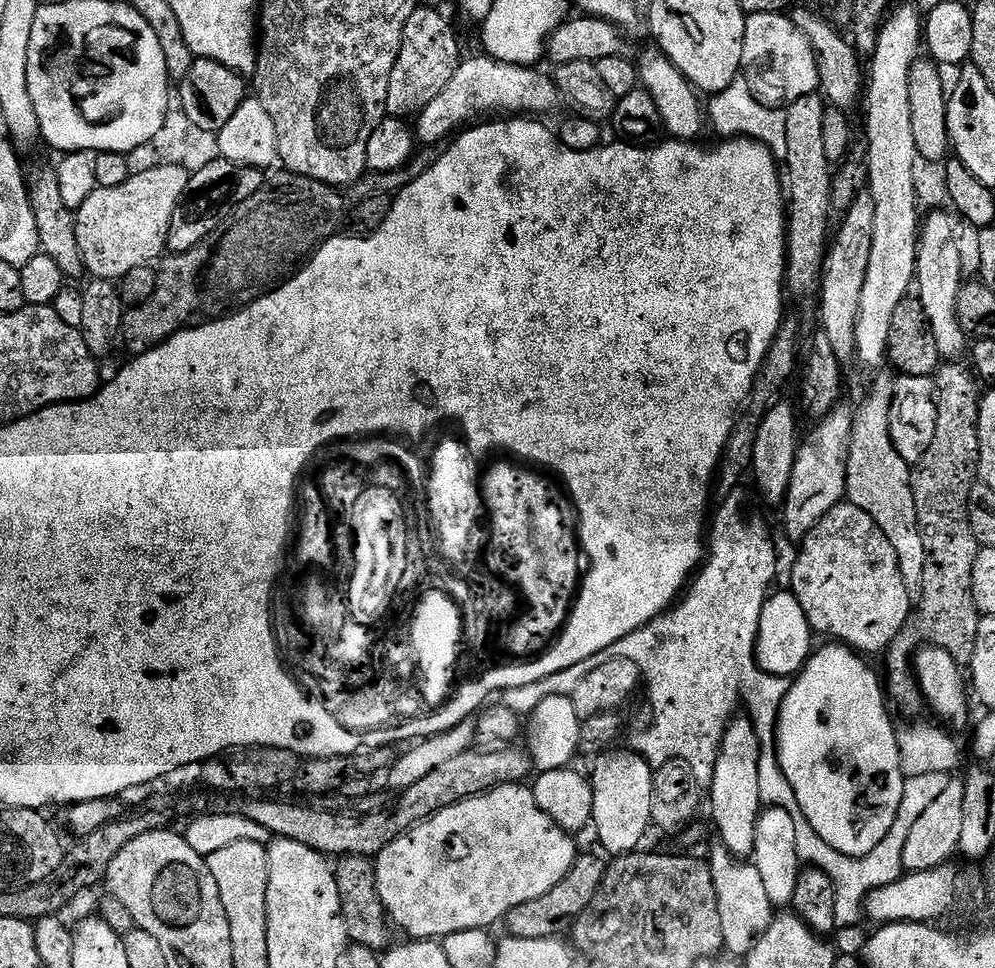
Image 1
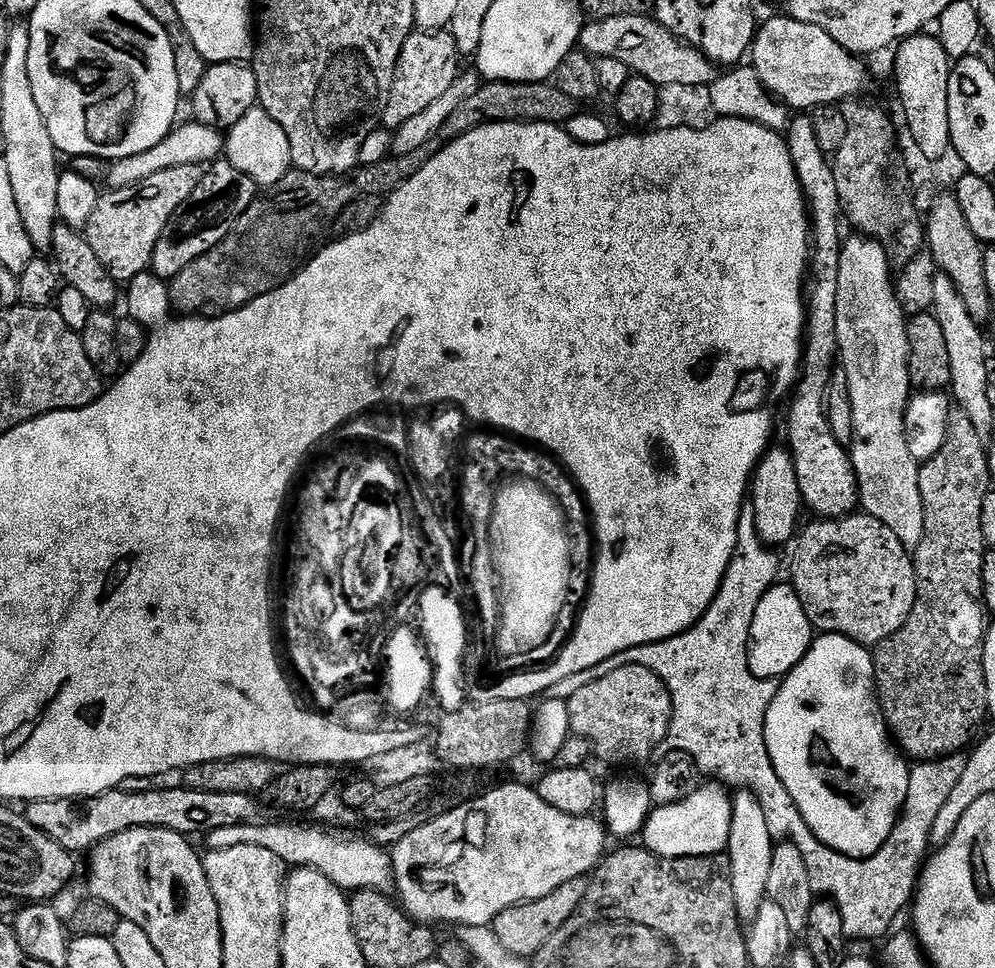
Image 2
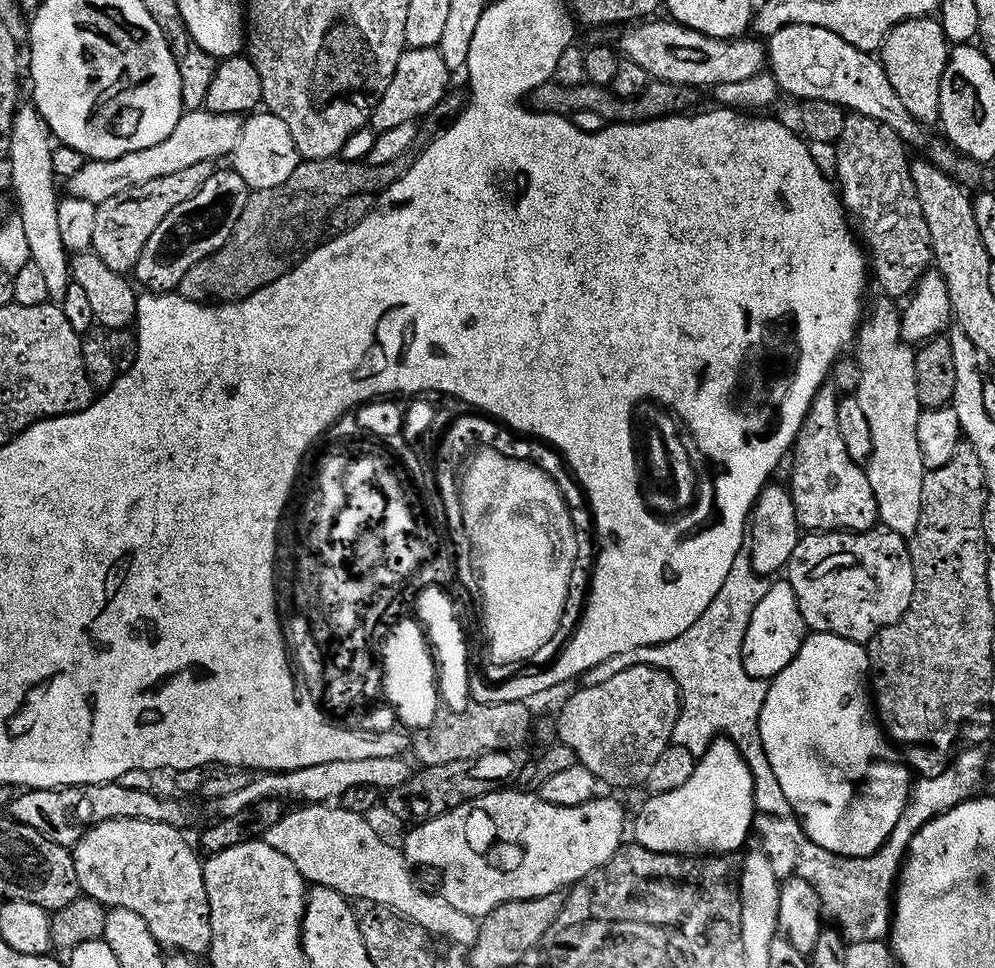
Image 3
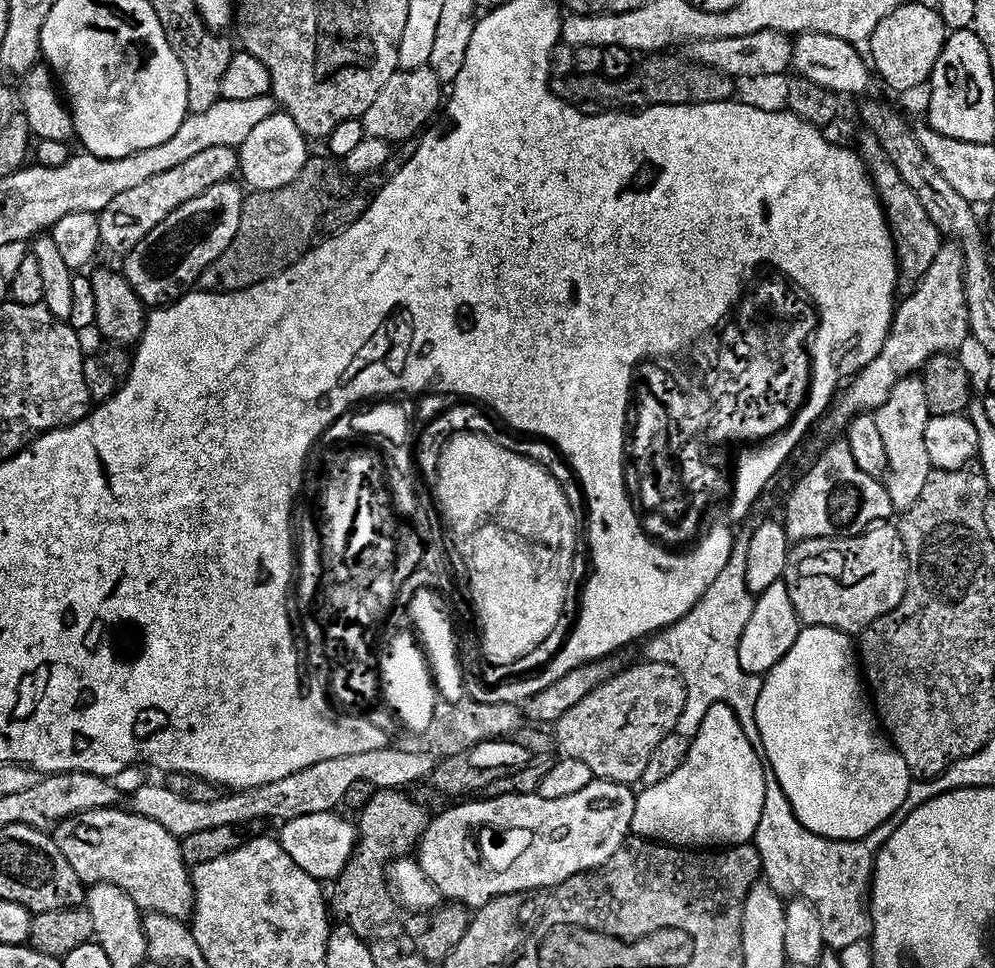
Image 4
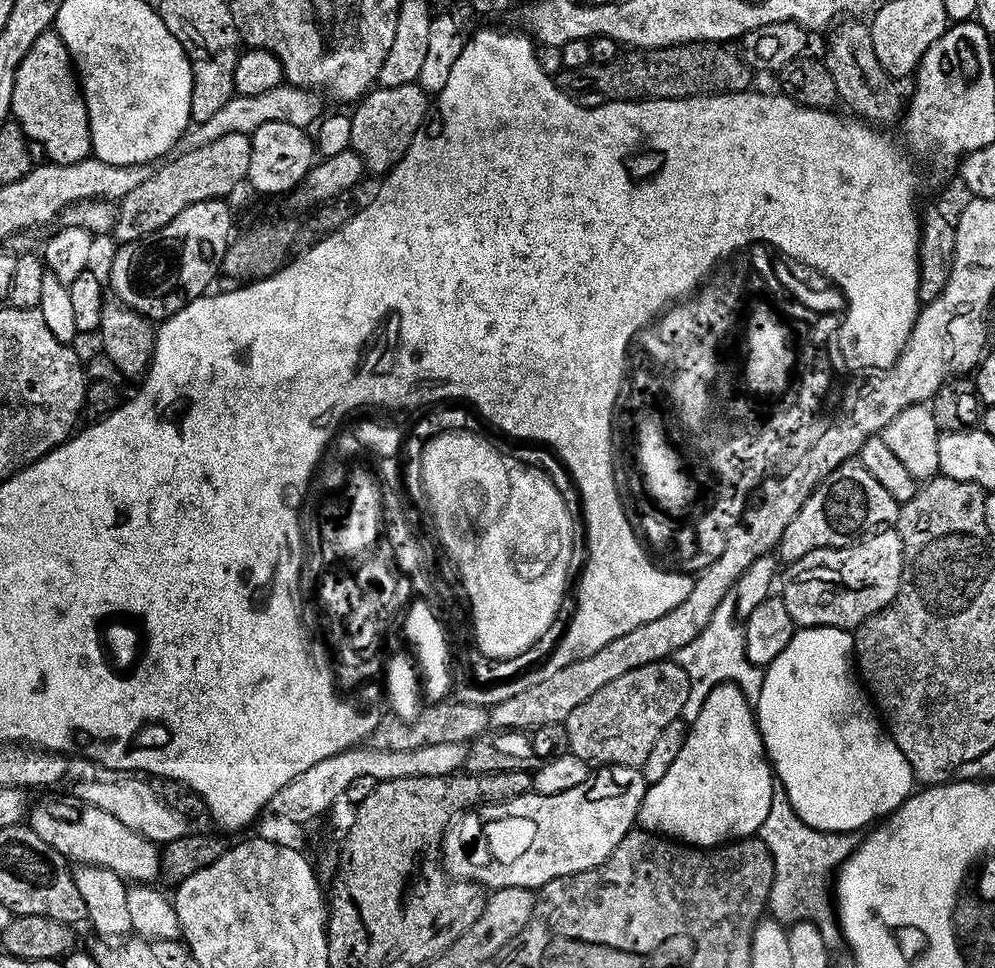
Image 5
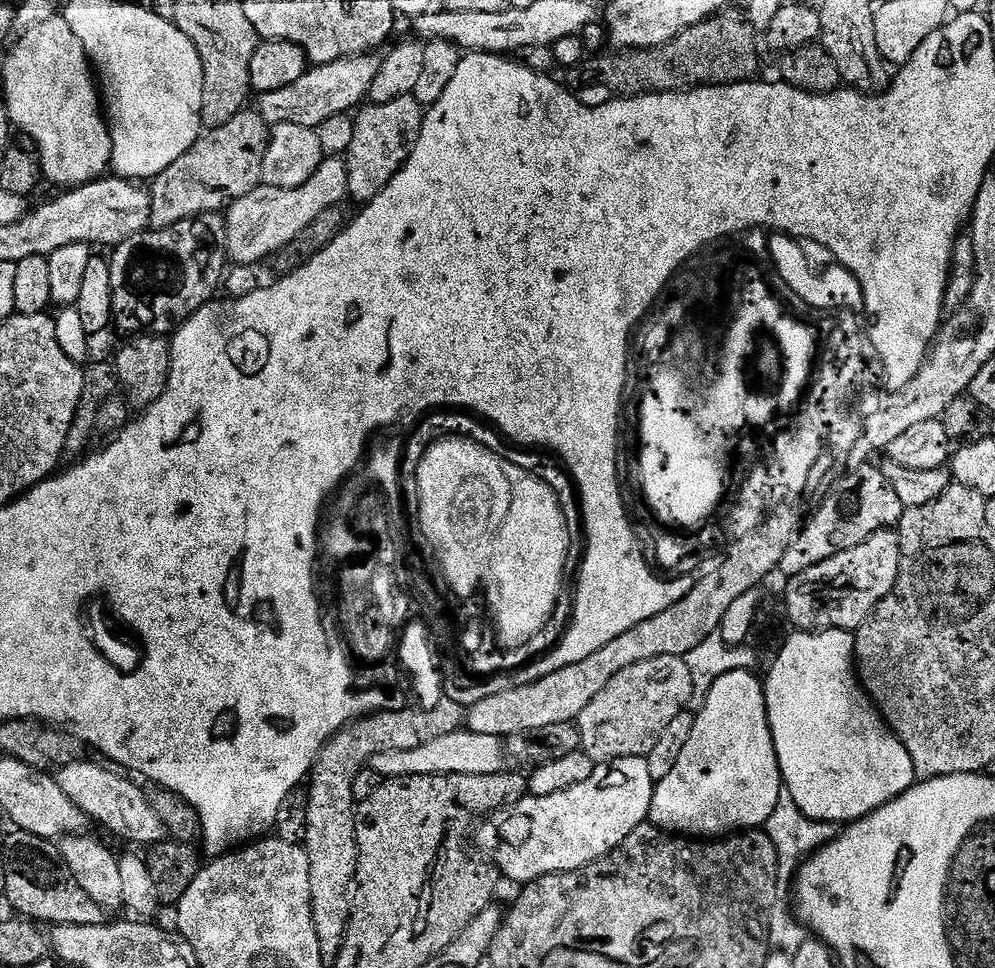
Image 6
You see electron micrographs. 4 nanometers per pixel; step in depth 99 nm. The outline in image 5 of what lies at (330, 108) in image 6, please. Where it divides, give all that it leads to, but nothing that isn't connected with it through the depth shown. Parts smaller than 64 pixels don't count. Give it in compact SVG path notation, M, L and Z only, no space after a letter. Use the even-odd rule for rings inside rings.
M285 86L278 90L269 90L267 94L258 94L258 98L236 96L210 122L192 124L184 133L182 148L184 152L193 152L202 146L210 146L210 142L218 142L218 138L226 138L226 134L242 134L251 136L262 126L270 122L286 122L290 126L308 130L325 115L325 101L317 93L307 92L304 88Z

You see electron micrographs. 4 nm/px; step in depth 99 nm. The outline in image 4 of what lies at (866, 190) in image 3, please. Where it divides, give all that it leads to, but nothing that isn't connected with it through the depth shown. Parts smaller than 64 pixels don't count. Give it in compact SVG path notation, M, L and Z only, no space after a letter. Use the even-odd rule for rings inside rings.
M869 132L862 134L856 148L872 175L876 192L880 196L880 202L885 207L885 216L892 232L892 240L895 242L896 257L899 262L900 282L897 285L897 295L905 298L914 291L915 285L934 264L934 259L937 258L943 248L944 237L934 226L934 222L930 221L930 216L923 209L922 202L919 202L914 190L907 186L901 174L886 158L886 152L882 150L877 136Z

